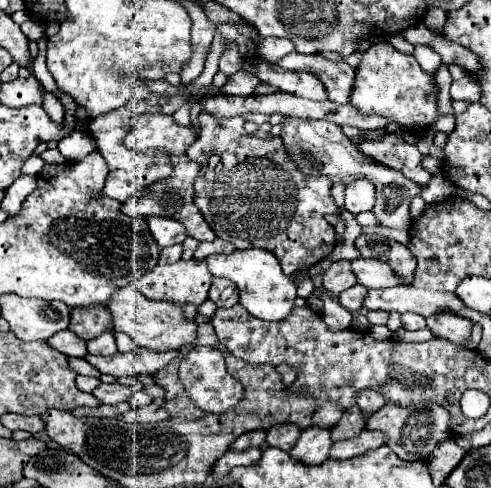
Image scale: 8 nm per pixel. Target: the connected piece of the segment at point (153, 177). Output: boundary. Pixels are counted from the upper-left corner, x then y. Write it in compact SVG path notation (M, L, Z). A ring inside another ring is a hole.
M128 102L126 109L121 107L104 114L104 116L88 118L88 122L84 126L84 132L96 142L96 150L104 156L104 160L108 164L108 176L106 176L106 184L102 188L102 194L108 198L114 198L122 204L128 202L128 198L132 198L132 196L144 196L154 182L168 178L174 172L174 164L170 162L168 152L160 152L160 150L134 152L134 150L126 148L124 138L120 138L120 136L124 134L124 125L133 126L134 118L131 118L130 113L126 112L132 106L134 106L134 102Z

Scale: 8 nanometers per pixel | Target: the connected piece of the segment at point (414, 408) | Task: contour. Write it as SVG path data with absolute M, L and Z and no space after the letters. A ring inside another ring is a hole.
M418 402L408 406L398 404L384 404L380 412L372 414L372 420L368 420L368 430L380 430L388 436L388 446L396 456L406 460L424 460L438 442L450 438L450 414L446 408L434 402Z

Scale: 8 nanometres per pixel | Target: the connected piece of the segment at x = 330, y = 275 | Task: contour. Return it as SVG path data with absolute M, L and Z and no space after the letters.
M350 260L332 262L332 266L322 276L322 286L330 296L338 296L340 292L348 290L354 284L356 284L356 276L352 276L352 262Z

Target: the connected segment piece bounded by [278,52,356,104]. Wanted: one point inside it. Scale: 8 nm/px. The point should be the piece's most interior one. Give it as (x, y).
(338, 77)

